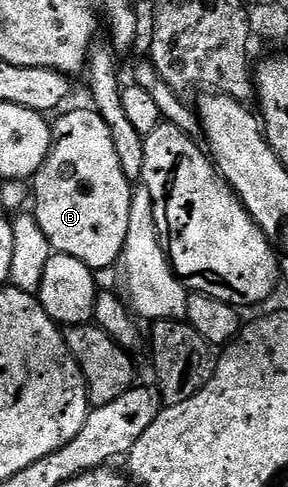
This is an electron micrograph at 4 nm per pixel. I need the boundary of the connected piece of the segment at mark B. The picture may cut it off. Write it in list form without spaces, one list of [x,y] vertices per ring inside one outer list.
[[[96,109],[72,110],[69,114],[61,113],[60,119],[54,122],[52,147],[42,164],[42,168],[31,179],[30,190],[36,193],[34,213],[38,220],[38,228],[46,232],[46,240],[50,240],[53,251],[66,256],[74,256],[74,260],[82,260],[94,272],[101,272],[107,266],[115,267],[124,252],[126,244],[126,228],[132,226],[133,183],[128,180],[118,160],[114,139],[106,120]]]

